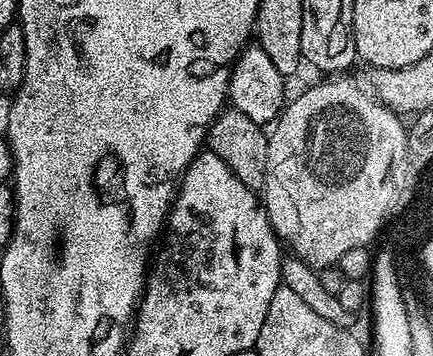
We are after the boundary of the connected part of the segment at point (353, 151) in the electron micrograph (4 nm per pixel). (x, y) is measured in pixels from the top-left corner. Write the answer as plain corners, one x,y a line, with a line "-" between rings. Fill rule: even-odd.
326,79
323,85
314,85
307,93
300,94
278,114
268,133
265,211
279,242
286,244
287,241
289,252
313,267
333,265
344,251
369,246
370,240
383,232
386,222
382,219
382,209
386,209
386,201
390,200
384,174
397,146
388,144
388,133
390,123
394,123
399,114
390,109
380,111
382,104
369,93
360,91
357,80
342,80
346,79

